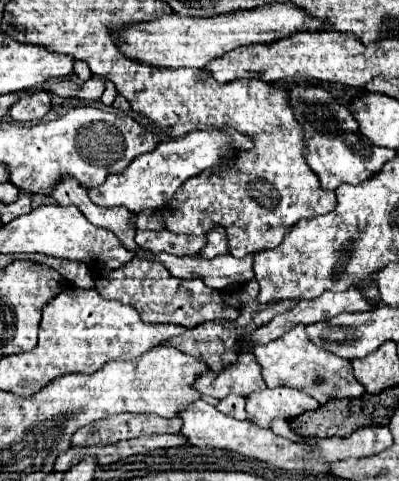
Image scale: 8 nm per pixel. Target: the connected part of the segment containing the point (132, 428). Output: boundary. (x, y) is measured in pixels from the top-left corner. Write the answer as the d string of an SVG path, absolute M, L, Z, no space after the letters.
M121 413L93 425L85 425L75 431L73 445L113 445L123 439L133 439L139 435L153 433L179 433L181 431L179 417L157 417L157 415L137 415L137 413Z

